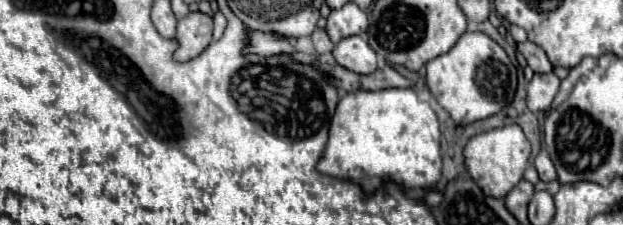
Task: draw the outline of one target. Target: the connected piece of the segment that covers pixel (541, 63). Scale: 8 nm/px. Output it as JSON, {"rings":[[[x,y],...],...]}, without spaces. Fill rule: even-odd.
{"rings":[[[527,40],[527,42],[519,44],[519,52],[527,58],[527,64],[531,66],[533,72],[539,72],[539,74],[549,74],[549,72],[553,72],[553,66],[551,66],[547,54],[545,54],[543,48],[539,48],[537,44],[533,44],[533,42]]]}

